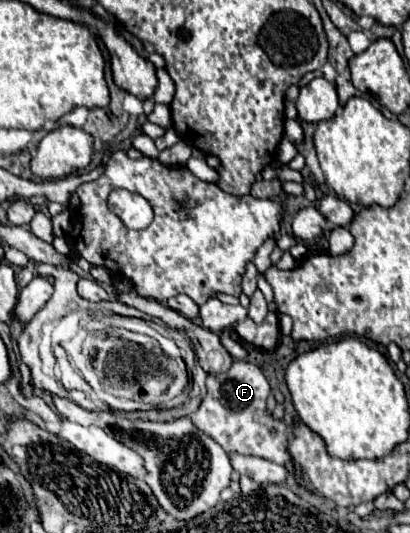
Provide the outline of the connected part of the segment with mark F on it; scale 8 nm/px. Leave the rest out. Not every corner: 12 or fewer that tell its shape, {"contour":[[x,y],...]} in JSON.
{"contour":[[260,367],[208,375],[190,419],[228,455],[290,461]]}

